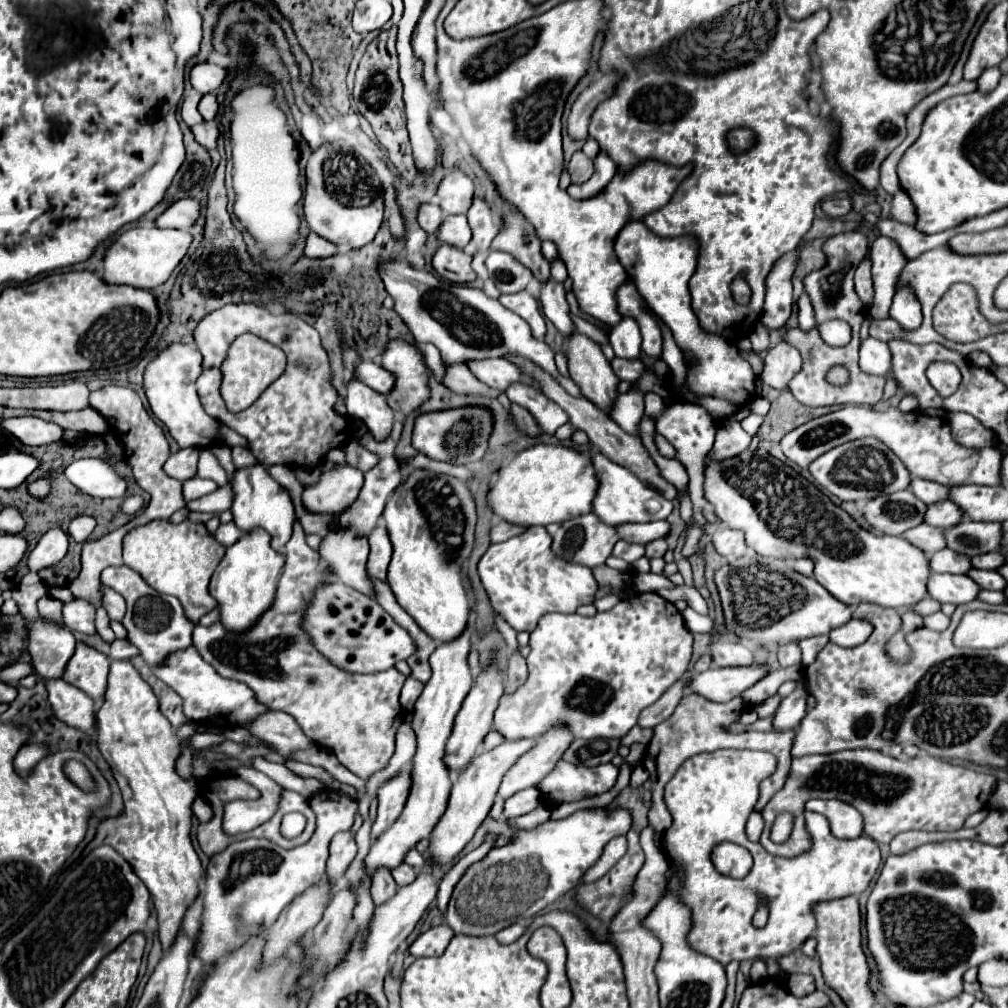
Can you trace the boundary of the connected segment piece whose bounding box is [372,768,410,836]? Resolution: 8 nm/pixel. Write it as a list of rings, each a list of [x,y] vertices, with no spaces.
[[[410,768],[400,770],[378,788],[378,816],[372,824],[372,836],[378,836],[396,822],[406,804],[406,794],[410,794]]]

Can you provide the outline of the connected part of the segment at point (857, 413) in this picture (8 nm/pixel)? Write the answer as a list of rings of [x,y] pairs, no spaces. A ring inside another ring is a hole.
[[[844,406],[836,412],[824,414],[820,418],[812,418],[810,422],[790,430],[782,438],[782,450],[784,454],[796,462],[800,468],[808,468],[810,462],[814,462],[824,452],[846,444],[850,440],[858,438],[878,438],[884,442],[912,472],[912,476],[932,480],[944,486],[962,486],[962,484],[980,484],[980,486],[1000,486],[1002,484],[1002,458],[1004,454],[994,448],[986,446],[986,450],[970,450],[958,446],[954,442],[950,422],[946,418],[928,416],[922,410],[902,412],[900,408],[866,408],[866,406]]]

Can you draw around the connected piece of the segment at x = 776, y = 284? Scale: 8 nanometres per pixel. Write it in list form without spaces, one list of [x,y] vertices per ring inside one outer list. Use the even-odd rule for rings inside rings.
[[[797,247],[796,250],[784,254],[780,260],[776,260],[770,274],[766,276],[766,302],[764,302],[764,312],[760,322],[768,330],[784,328],[792,314],[794,298],[792,298],[790,278],[792,278],[799,252]]]

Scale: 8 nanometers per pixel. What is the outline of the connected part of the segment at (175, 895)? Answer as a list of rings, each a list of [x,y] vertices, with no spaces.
[[[112,660],[110,664],[104,702],[96,712],[96,740],[100,744],[102,754],[106,754],[108,764],[112,766],[118,786],[122,788],[124,812],[118,818],[104,820],[98,826],[96,838],[85,847],[84,852],[90,852],[96,846],[108,844],[118,854],[122,854],[124,860],[134,868],[134,872],[146,882],[154,900],[156,914],[158,914],[158,926],[160,926],[158,936],[162,942],[162,950],[166,952],[166,946],[174,942],[174,934],[178,934],[178,930],[182,928],[182,918],[198,896],[198,880],[204,876],[200,858],[194,852],[192,842],[190,842],[192,802],[198,796],[198,784],[196,780],[182,780],[174,772],[174,762],[184,742],[178,740],[178,736],[174,734],[174,728],[162,716],[158,698],[154,696],[152,688],[140,678],[140,674],[130,664],[130,660]]]

